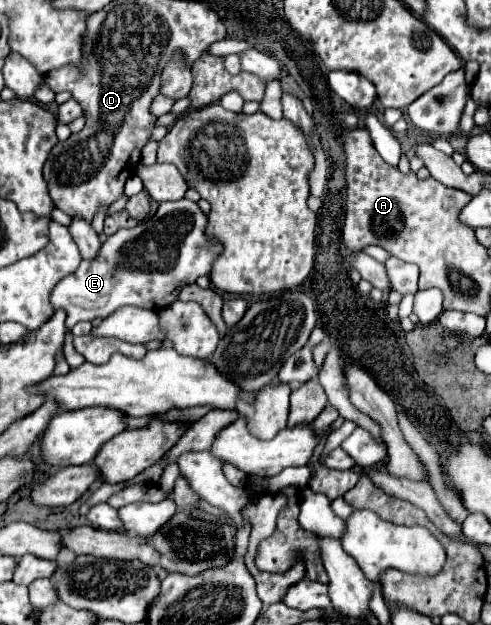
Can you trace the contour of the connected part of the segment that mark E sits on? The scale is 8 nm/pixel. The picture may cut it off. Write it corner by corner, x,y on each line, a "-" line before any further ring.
176,200
176,202
162,202
154,216
146,218
132,230
118,230
116,234
108,236
102,244
100,254
94,260
82,260
80,268
66,276
52,292
52,306
66,310
66,326
72,328
76,322
106,318
122,306
138,306
146,310
162,310
170,306
180,294
180,288
186,284
194,284
200,276
208,276
212,264
222,254
222,242
214,236
206,234
208,216
200,210
198,202
192,200

